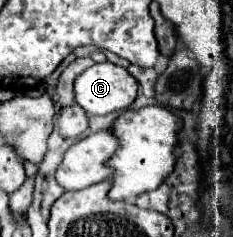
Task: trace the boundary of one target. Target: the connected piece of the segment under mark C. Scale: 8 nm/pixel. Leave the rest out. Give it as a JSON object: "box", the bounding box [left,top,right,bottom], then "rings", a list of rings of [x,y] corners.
{"box":[75,62,137,114],"rings":[[[111,62],[93,64],[75,80],[75,102],[87,114],[127,110],[137,98],[135,78]]]}

